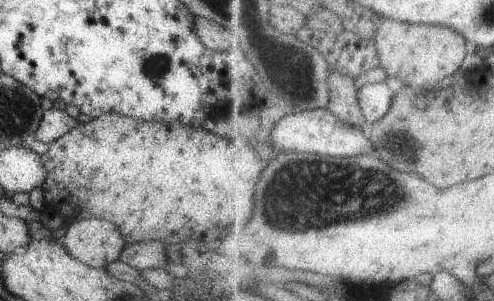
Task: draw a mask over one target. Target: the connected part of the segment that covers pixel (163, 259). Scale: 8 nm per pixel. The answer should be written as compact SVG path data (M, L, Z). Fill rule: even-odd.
M162 241L126 243L119 259L140 272L146 268L163 268L169 262L166 244Z

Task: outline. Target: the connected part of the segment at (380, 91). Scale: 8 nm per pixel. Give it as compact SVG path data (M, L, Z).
M385 81L366 83L359 90L361 107L371 127L392 110L395 96L396 93Z

